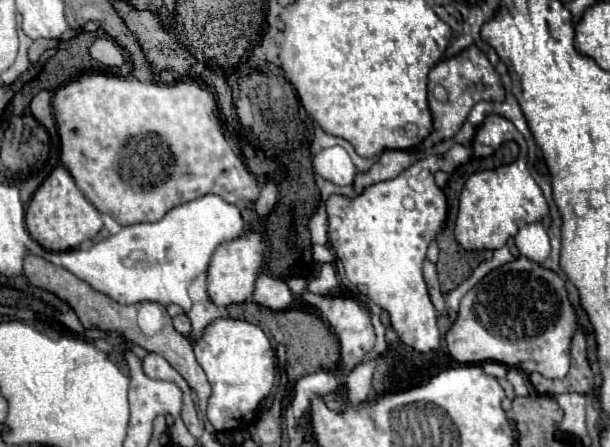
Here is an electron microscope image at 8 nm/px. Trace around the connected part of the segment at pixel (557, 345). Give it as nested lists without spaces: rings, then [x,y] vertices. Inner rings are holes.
[[[518,257],[488,273],[462,301],[458,319],[446,335],[448,351],[458,363],[496,361],[524,373],[542,373],[562,379],[570,369],[570,339],[576,329],[576,313],[568,301],[564,281],[550,269]]]

